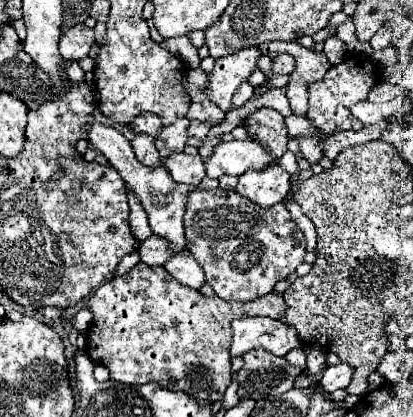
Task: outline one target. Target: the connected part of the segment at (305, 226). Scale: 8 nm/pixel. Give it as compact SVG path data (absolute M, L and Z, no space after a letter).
M296 202L286 204L286 208L290 210L292 220L294 220L294 224L298 226L298 230L304 234L306 244L308 244L308 252L312 252L312 250L316 248L316 232L314 232L314 224L302 214L302 210L300 210L300 206L298 206Z

